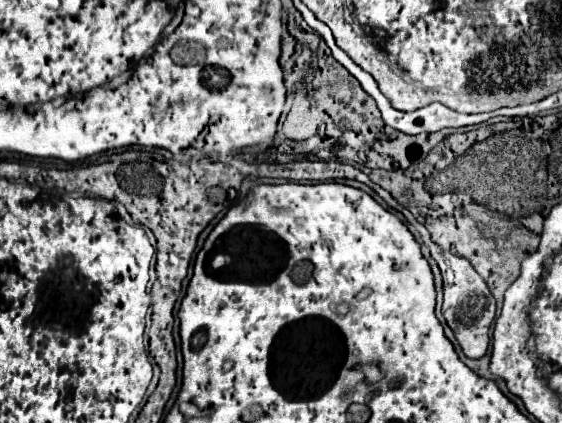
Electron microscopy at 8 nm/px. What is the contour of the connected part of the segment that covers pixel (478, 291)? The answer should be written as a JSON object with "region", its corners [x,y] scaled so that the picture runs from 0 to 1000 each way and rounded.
{"region":[[[758,572],[765,582],[769,610],[779,619],[783,638],[786,638],[786,662],[790,662],[790,723],[786,723],[786,747],[794,752],[797,771],[808,780],[808,794],[822,823],[822,832],[833,846],[858,846],[868,827],[868,775],[879,757],[879,738],[883,738],[883,709],[872,695],[865,667],[858,662],[858,652],[840,634],[840,624],[815,605],[797,596],[797,629],[786,610],[786,586],[776,582],[772,572]]]}

